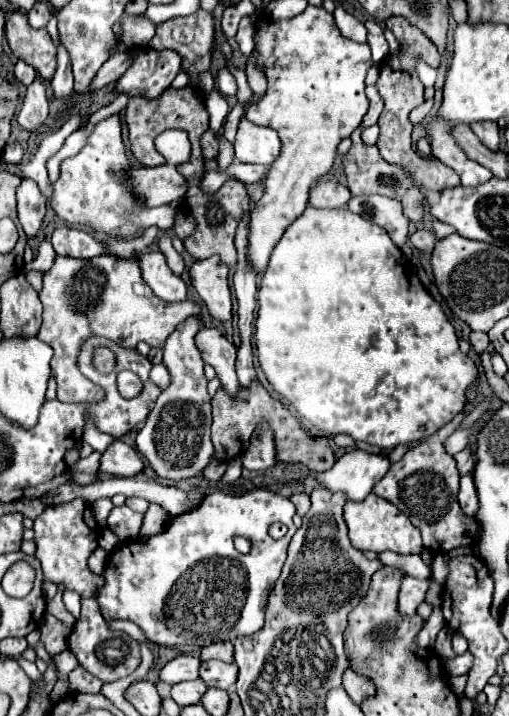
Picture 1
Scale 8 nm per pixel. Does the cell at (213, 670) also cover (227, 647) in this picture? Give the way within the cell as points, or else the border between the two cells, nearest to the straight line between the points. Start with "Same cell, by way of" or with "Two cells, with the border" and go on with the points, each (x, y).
Two cells, with the border (200, 661), (209, 661), (212, 659), (217, 659), (223, 662), (234, 663)

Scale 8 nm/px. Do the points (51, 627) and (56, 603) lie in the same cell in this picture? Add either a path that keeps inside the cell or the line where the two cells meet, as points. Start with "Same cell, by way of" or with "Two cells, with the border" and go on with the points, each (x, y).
Two cells, with the border (46, 613), (51, 613), (53, 616), (56, 616), (59, 620), (62, 620), (65, 624), (67, 624), (67, 626), (72, 627)

